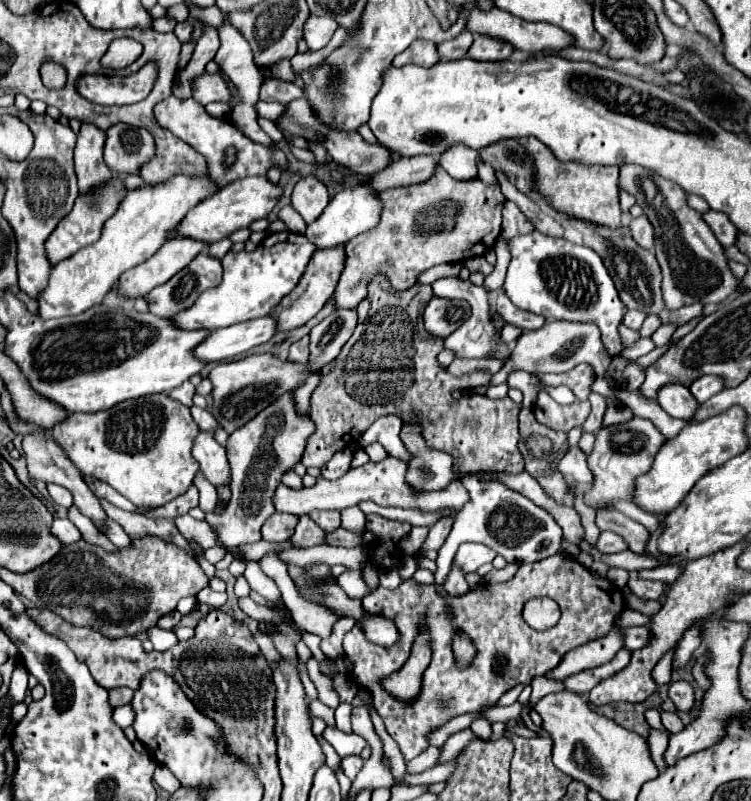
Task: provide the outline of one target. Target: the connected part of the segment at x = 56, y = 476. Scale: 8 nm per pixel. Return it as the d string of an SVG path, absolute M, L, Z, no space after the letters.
M43 430L43 432L31 432L31 434L25 434L23 438L23 456L27 460L27 470L31 474L31 478L35 480L43 480L43 482L55 482L55 484L61 484L65 486L73 498L75 498L75 506L81 510L81 514L89 516L91 520L105 520L105 514L103 514L103 508L99 506L99 498L89 490L89 486L85 484L79 468L69 460L69 456L65 454L65 450L55 442L53 434L49 430Z

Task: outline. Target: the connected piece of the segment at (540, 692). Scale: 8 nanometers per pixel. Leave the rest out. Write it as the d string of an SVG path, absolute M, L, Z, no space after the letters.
M545 676L535 677L531 682L532 693L529 699L531 709L545 695L549 693L559 692L564 689L562 681L556 681Z

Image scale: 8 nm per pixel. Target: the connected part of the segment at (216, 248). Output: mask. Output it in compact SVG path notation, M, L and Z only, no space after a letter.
M223 238L223 240L219 240L219 242L213 242L211 246L209 246L209 254L213 256L213 258L223 258L227 252L229 252L229 248L231 248L231 240L229 238Z

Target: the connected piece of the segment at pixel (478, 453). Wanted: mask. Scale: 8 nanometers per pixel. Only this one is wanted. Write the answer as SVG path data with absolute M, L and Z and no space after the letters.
M377 274L369 280L367 290L369 290L367 298L357 308L359 322L353 336L347 340L335 362L327 364L321 370L321 382L311 394L311 420L315 422L315 432L307 442L301 462L307 468L309 466L323 468L337 450L347 448L351 444L355 446L359 442L359 436L371 422L375 422L381 416L395 414L405 424L419 424L423 428L421 436L429 448L451 454L455 458L455 472L459 472L461 476L475 472L501 472L501 470L509 470L511 474L521 472L523 456L519 452L521 436L517 430L517 416L521 408L511 398L491 400L487 396L471 394L467 398L453 400L451 396L453 390L467 390L467 384L471 384L471 388L483 386L489 382L489 378L487 374L471 374L455 378L437 364L437 354L443 350L443 340L431 338L431 334L423 330L423 310L427 302L433 298L431 286L415 284L411 290L399 292L391 288L391 282L383 274Z

